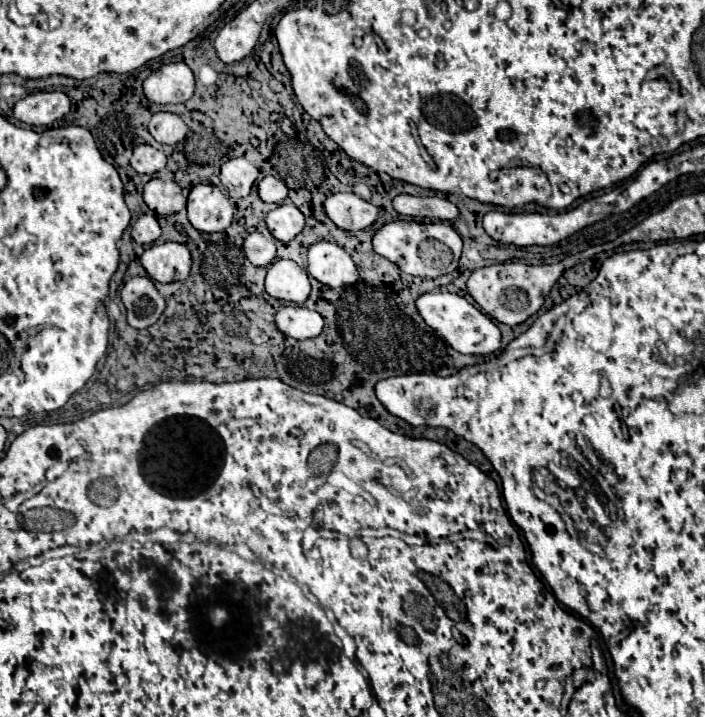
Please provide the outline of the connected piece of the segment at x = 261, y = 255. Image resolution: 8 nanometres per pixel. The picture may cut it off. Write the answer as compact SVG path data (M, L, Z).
M252 232L244 240L244 254L254 266L268 266L276 258L276 246L272 240L264 238L260 232Z

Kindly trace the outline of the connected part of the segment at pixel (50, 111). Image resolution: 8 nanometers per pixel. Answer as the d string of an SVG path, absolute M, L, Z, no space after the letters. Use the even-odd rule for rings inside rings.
M34 92L14 106L14 118L30 126L48 126L68 112L70 98L64 92Z

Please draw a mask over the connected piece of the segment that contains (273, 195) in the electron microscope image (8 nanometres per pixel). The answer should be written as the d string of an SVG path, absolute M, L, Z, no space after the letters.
M266 176L258 184L258 194L268 204L280 204L282 200L286 200L288 188L286 188L284 180L280 180L276 176Z

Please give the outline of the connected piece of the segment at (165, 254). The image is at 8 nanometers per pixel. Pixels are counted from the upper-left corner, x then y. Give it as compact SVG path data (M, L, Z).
M162 242L146 248L140 262L148 276L156 282L186 280L192 266L188 248L178 242Z

